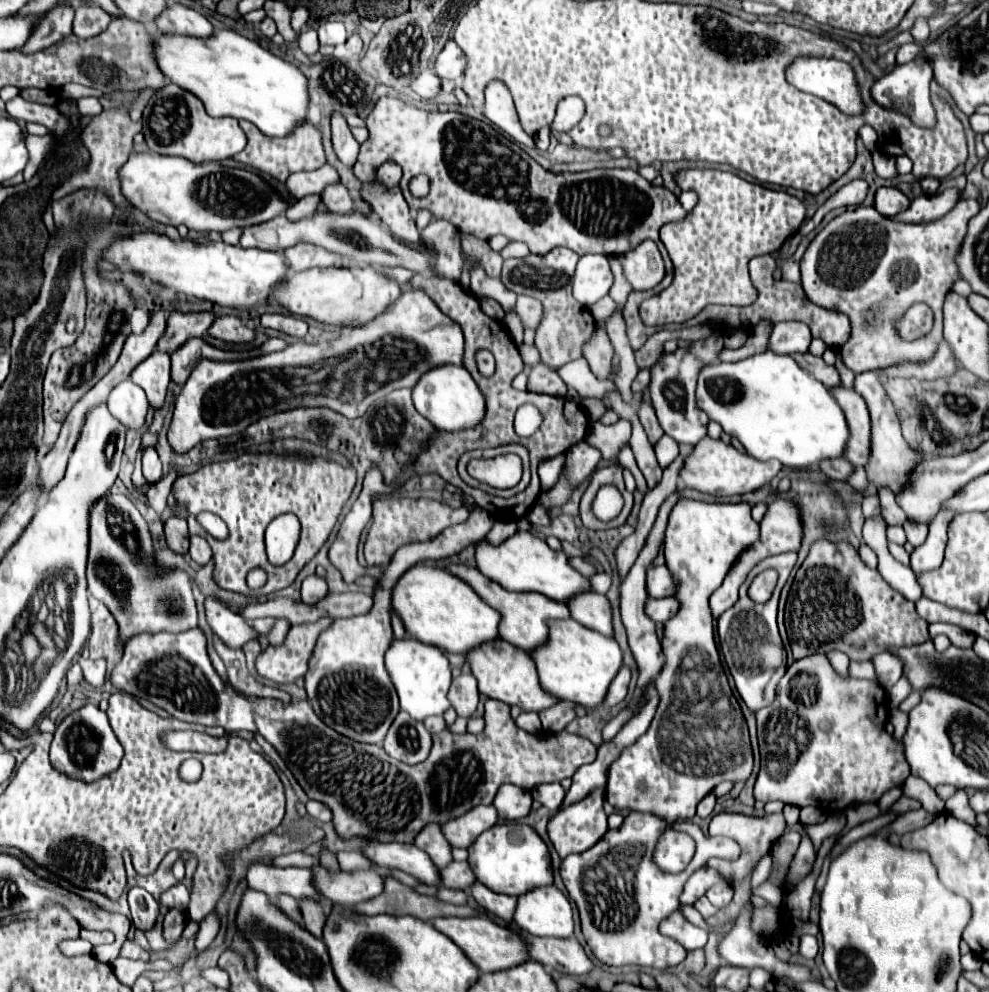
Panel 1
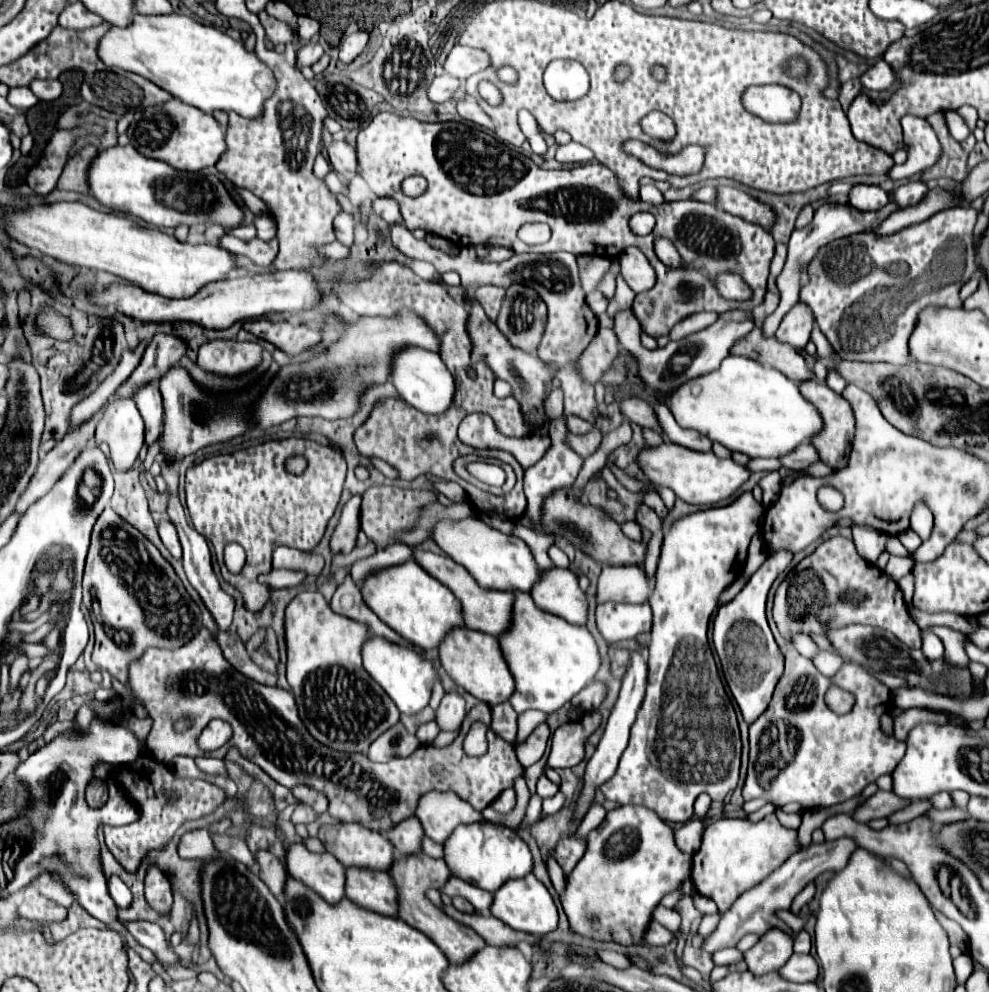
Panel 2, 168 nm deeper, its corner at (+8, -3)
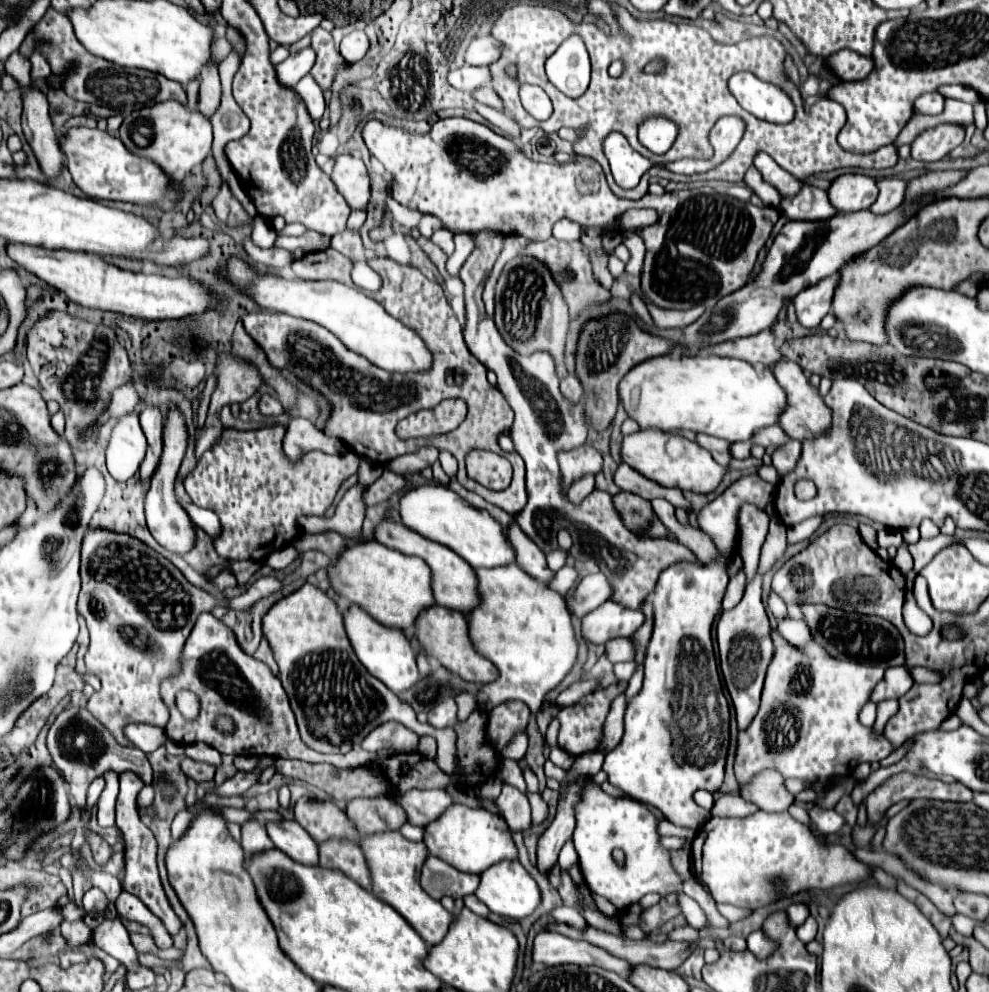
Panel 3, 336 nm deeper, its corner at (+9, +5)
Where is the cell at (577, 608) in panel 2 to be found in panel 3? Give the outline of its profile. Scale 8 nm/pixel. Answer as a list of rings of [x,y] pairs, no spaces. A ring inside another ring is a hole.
[[[510,523],[506,527],[506,537],[512,545],[512,549],[516,551],[516,563],[532,577],[536,577],[542,583],[548,583],[548,579],[554,575],[548,565],[546,565],[546,557],[540,551],[540,547],[514,523]]]

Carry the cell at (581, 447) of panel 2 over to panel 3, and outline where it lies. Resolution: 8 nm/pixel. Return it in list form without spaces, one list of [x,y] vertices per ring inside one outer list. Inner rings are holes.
[[[582,445],[568,453],[560,453],[558,461],[560,461],[560,473],[562,473],[562,493],[566,493],[576,479],[584,475],[596,475],[602,469],[600,453],[588,445]]]

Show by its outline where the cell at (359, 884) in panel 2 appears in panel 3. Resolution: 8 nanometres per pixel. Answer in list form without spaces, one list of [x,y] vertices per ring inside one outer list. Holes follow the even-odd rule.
[[[328,839],[318,843],[318,853],[320,853],[320,867],[340,869],[350,879],[354,879],[360,887],[370,889],[370,871],[358,845],[352,845],[352,841],[348,839],[346,841]]]

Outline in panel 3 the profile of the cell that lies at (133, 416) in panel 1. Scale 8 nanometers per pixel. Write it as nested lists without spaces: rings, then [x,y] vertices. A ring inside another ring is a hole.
[[[124,415],[118,425],[112,429],[110,445],[106,451],[106,465],[114,479],[130,479],[144,461],[148,443],[140,429],[136,415]]]

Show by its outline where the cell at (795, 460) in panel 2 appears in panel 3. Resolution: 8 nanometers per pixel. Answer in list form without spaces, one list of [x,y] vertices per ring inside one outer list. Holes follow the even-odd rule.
[[[778,425],[764,427],[762,431],[756,431],[752,437],[754,437],[754,439],[750,439],[750,441],[756,443],[756,445],[762,445],[762,447],[770,447],[770,445],[782,447],[782,445],[788,441],[788,439],[786,439],[786,433],[784,433]]]

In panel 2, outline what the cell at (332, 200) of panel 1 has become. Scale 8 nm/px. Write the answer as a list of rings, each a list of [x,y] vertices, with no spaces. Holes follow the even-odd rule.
[[[341,211],[339,217],[335,217],[335,235],[343,245],[351,247],[351,243],[353,243],[353,217],[349,213]]]

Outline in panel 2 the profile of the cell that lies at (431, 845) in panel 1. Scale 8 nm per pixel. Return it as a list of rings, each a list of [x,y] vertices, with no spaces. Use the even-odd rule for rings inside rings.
[[[411,817],[407,821],[403,821],[403,825],[397,825],[395,829],[391,829],[391,833],[387,833],[389,841],[393,841],[395,849],[399,849],[399,853],[403,855],[415,855],[421,853],[421,841],[425,837],[423,833],[423,825],[419,823],[417,817]]]

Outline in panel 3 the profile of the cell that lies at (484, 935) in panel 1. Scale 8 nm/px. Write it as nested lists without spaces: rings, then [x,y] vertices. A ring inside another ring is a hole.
[[[384,831],[362,837],[360,849],[366,855],[366,863],[370,867],[372,893],[384,903],[392,905],[412,925],[412,929],[426,941],[428,947],[438,945],[446,937],[448,925],[452,921],[452,913],[448,913],[438,901],[430,899],[418,885],[418,873],[428,857],[426,845],[404,839],[400,831]]]

